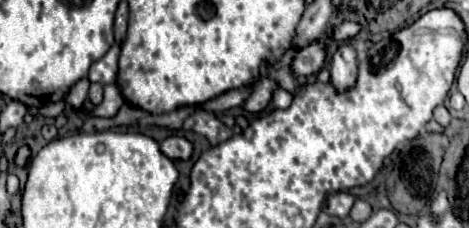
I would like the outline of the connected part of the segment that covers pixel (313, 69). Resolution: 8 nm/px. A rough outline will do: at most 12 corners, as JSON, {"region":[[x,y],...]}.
{"region":[[320,40],[298,48],[300,78],[320,72],[326,46]]}

